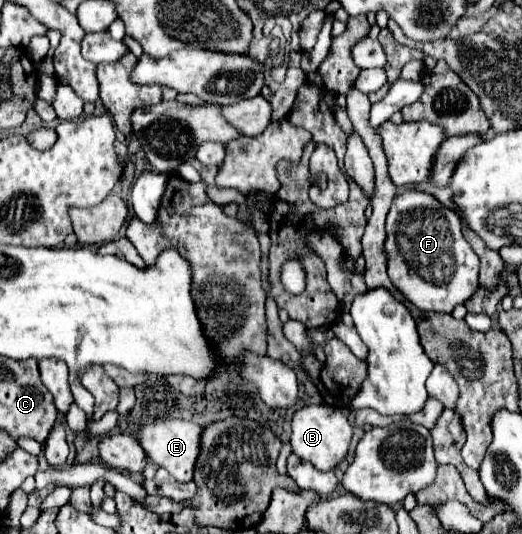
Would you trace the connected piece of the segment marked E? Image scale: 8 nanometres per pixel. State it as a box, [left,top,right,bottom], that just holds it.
[135,419,203,483]

